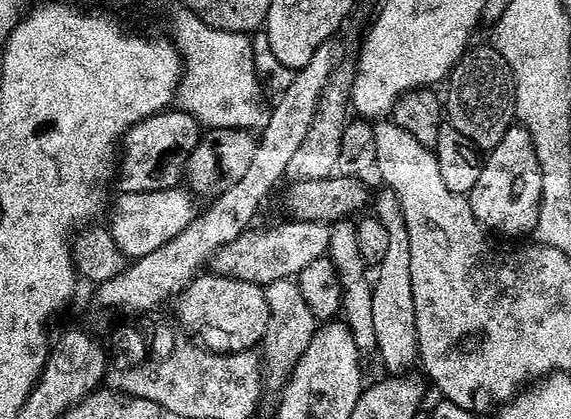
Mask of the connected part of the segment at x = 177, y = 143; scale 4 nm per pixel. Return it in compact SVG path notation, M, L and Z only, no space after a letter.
M163 110L136 122L120 141L116 184L118 180L122 192L155 192L179 187L188 158L199 139L198 119L181 110Z

